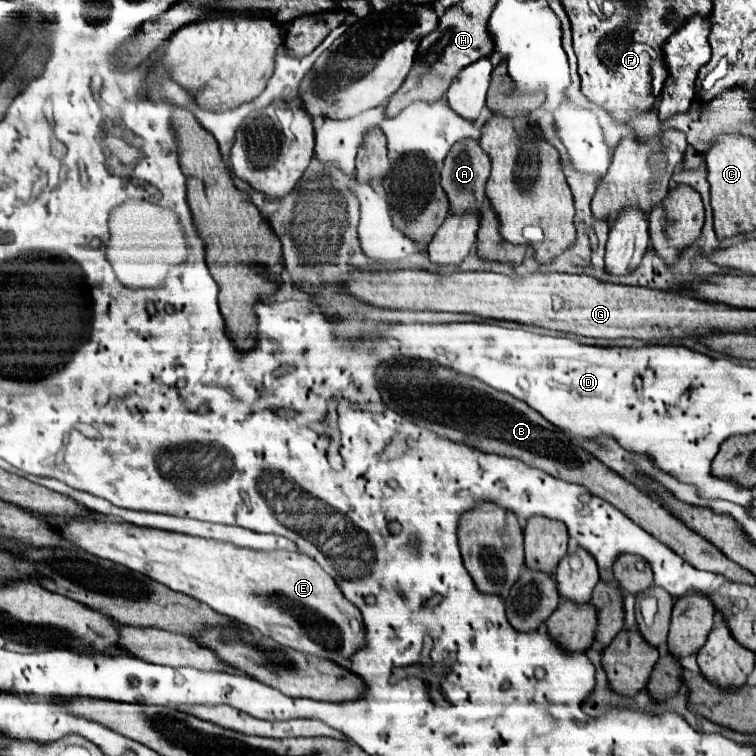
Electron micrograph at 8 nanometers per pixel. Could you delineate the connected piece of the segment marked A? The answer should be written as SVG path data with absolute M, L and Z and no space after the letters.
M472 139L458 141L450 149L442 167L442 187L450 199L450 209L454 213L480 209L484 201L484 185L488 181L488 175L490 175L490 157L484 153L484 149L480 149L480 143Z

